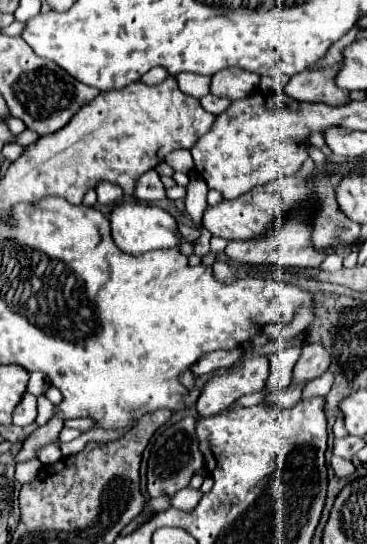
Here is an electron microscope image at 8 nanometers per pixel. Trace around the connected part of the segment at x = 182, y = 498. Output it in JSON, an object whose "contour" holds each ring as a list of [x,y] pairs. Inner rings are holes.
{"contour":[[[184,487],[182,491],[178,491],[174,497],[172,497],[172,507],[176,509],[182,509],[182,511],[194,511],[198,501],[200,501],[202,493],[198,489],[192,489],[192,487]]]}

